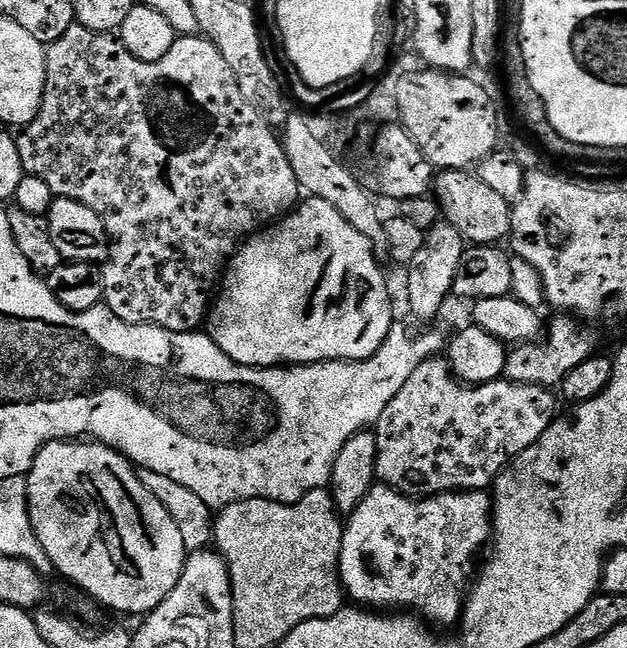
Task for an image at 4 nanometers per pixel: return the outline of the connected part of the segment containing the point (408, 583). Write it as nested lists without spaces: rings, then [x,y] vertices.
[[[375,483],[371,490],[362,498],[362,502],[347,517],[342,538],[342,554],[340,555],[340,584],[344,588],[345,597],[353,605],[363,606],[368,610],[411,610],[419,614],[429,625],[441,624],[444,628],[455,629],[464,614],[464,602],[474,576],[472,559],[485,551],[486,545],[492,538],[492,497],[487,491],[478,492],[442,492],[439,496],[413,498],[403,496],[396,488],[388,484]]]

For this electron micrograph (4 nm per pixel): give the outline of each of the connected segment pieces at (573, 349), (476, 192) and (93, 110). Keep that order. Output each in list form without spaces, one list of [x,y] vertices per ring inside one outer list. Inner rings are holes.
[[[571,314],[553,315],[552,325],[547,325],[546,335],[539,342],[517,344],[509,351],[504,367],[504,376],[514,382],[530,386],[555,389],[563,385],[566,374],[586,362],[586,358],[597,355],[596,336],[585,321]]]
[[[450,168],[441,171],[434,180],[434,196],[440,201],[443,219],[464,236],[469,245],[499,245],[509,239],[512,230],[512,205],[498,193],[486,186],[479,175],[468,170]],[[504,240],[504,241],[500,241]]]
[[[73,23],[60,40],[47,45],[46,51],[48,69],[42,106],[35,118],[19,129],[16,136],[16,146],[18,154],[22,156],[25,173],[34,178],[42,178],[42,182],[50,186],[53,197],[82,202],[102,218],[110,241],[108,258],[102,264],[103,303],[114,315],[127,324],[153,324],[168,332],[197,331],[205,323],[210,311],[210,297],[217,287],[218,277],[241,241],[279,221],[301,203],[302,189],[298,178],[294,178],[294,166],[290,166],[290,158],[286,158],[281,137],[277,133],[275,136],[271,126],[260,117],[263,116],[261,109],[242,98],[234,70],[230,70],[218,46],[214,46],[203,35],[180,36],[174,46],[170,46],[170,54],[166,54],[166,58],[158,58],[158,62],[142,62],[134,58],[134,54],[130,54],[130,50],[126,50],[126,46],[115,35],[91,32]]]

